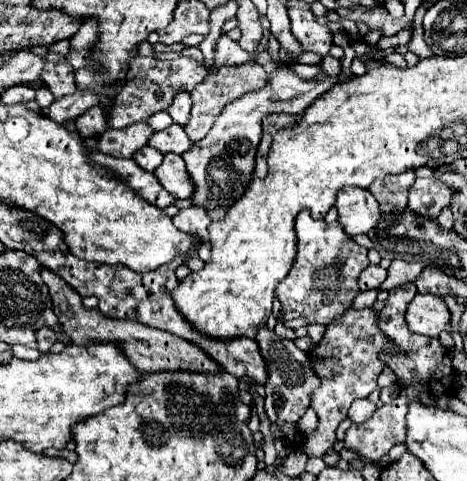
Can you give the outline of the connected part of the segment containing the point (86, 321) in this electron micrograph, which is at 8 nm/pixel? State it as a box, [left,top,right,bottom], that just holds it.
[41,267,223,373]

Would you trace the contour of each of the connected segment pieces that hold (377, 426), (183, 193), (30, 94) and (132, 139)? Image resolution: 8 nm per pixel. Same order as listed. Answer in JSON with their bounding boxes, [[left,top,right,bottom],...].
[[343,401,407,461],[153,153,193,199],[1,85,35,105],[97,123,153,157]]

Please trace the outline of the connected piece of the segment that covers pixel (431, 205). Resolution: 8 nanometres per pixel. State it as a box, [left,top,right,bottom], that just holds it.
[409,177,451,219]

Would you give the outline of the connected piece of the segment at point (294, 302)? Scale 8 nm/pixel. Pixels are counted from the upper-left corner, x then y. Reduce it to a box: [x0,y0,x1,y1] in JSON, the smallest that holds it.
[275,211,369,325]

